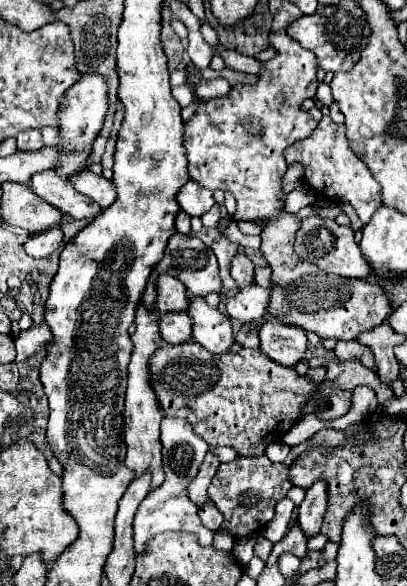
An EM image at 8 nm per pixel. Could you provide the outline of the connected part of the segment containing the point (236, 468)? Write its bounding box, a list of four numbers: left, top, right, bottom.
[209,455,293,537]

